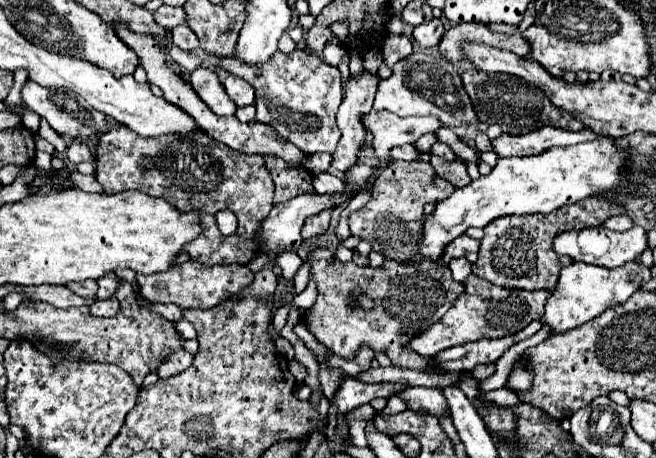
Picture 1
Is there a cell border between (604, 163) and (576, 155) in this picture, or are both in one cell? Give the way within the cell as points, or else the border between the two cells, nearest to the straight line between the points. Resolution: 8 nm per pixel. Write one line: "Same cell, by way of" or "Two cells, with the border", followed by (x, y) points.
Same cell, by way of (588, 161)

